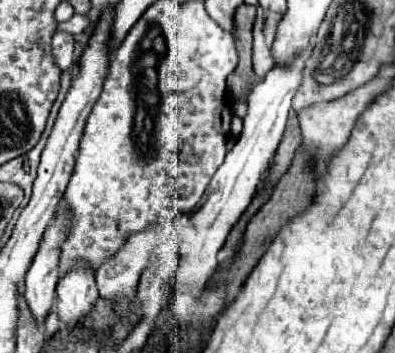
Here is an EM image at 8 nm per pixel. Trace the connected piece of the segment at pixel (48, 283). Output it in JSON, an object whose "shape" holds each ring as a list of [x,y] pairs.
{"shape":[[[53,219],[43,235],[43,243],[25,277],[25,301],[37,327],[53,311],[57,287],[57,243],[61,243],[61,225]]]}

